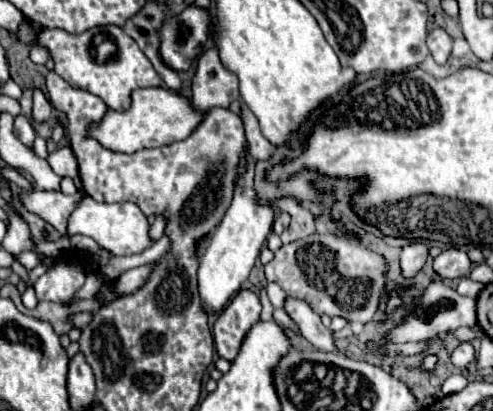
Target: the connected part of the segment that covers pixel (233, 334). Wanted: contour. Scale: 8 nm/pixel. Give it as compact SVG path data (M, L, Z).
M239 290L229 304L221 310L213 324L213 338L215 348L221 358L235 360L243 334L249 330L251 324L255 324L261 316L261 302L259 296L253 290Z

